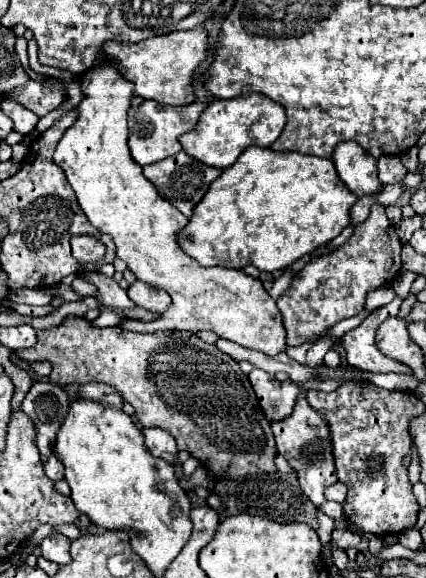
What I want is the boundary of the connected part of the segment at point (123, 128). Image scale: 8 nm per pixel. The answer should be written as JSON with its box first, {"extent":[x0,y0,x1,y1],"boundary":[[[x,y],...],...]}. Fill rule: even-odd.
{"extent":[54,60,284,354],"boundary":[[[104,60],[80,74],[80,86],[84,98],[76,110],[78,118],[60,138],[54,162],[64,170],[90,224],[112,236],[118,258],[128,264],[128,270],[138,280],[166,290],[172,298],[172,306],[158,320],[128,322],[128,318],[122,318],[118,328],[130,332],[210,330],[220,338],[264,354],[284,352],[282,314],[258,278],[224,266],[204,268],[180,250],[176,232],[188,224],[188,218],[160,198],[128,150],[128,110],[134,84],[120,74],[114,62]]]}

